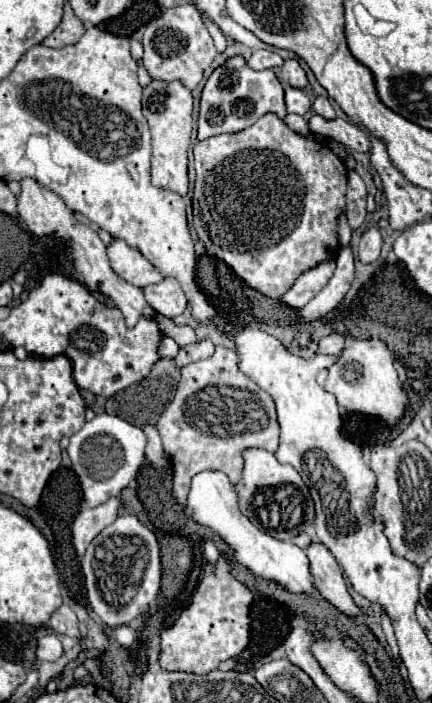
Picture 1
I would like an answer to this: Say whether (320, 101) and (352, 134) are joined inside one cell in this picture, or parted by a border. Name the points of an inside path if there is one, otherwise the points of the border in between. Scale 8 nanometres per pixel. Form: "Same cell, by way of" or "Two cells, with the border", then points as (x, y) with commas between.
Two cells, with the border (312, 112), (323, 115), (325, 118), (328, 119), (333, 119), (337, 116)

